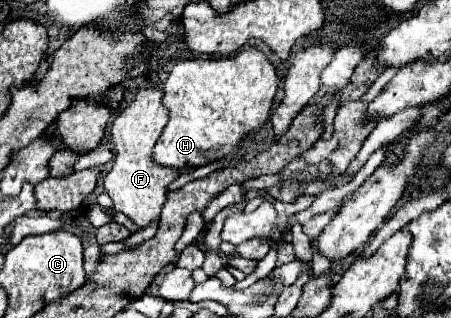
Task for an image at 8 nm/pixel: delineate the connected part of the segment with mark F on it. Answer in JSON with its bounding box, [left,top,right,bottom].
[104,83,180,229]

